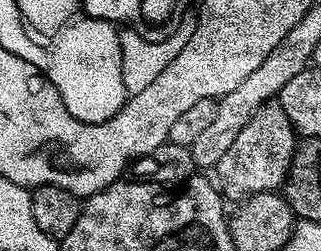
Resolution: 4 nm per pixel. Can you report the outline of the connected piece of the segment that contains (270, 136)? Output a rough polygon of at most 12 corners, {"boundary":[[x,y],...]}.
{"boundary":[[275,99],[256,107],[216,167],[221,192],[281,190],[296,134]]}

